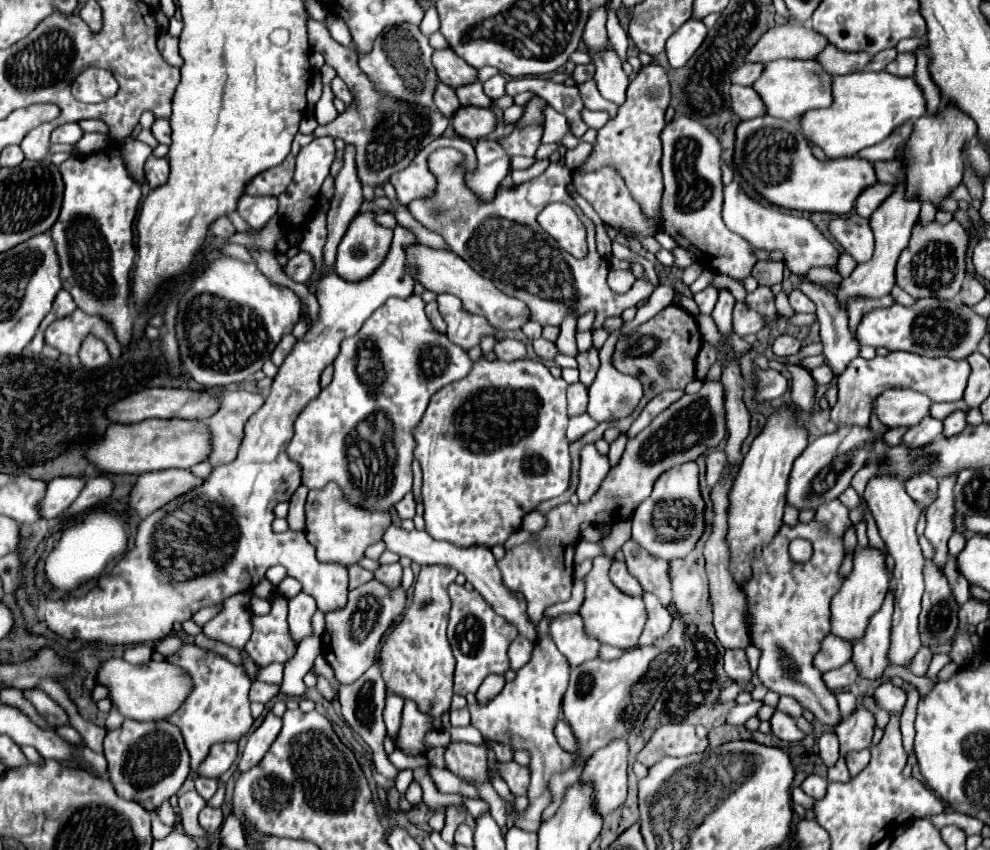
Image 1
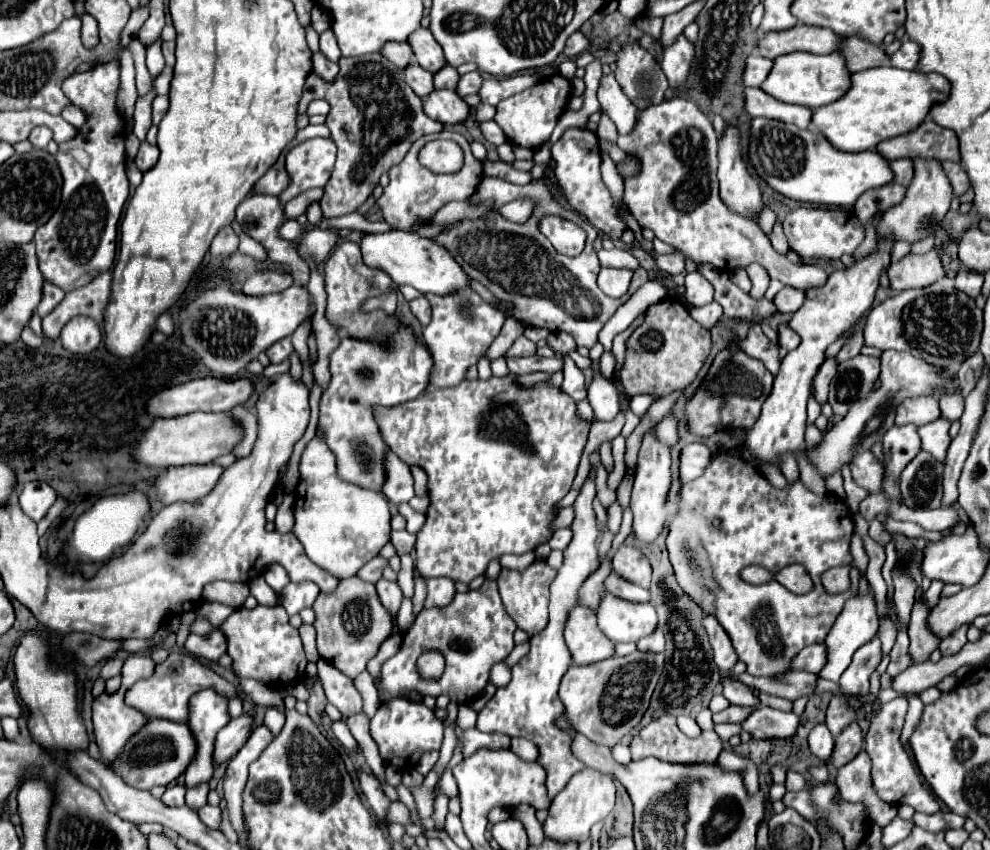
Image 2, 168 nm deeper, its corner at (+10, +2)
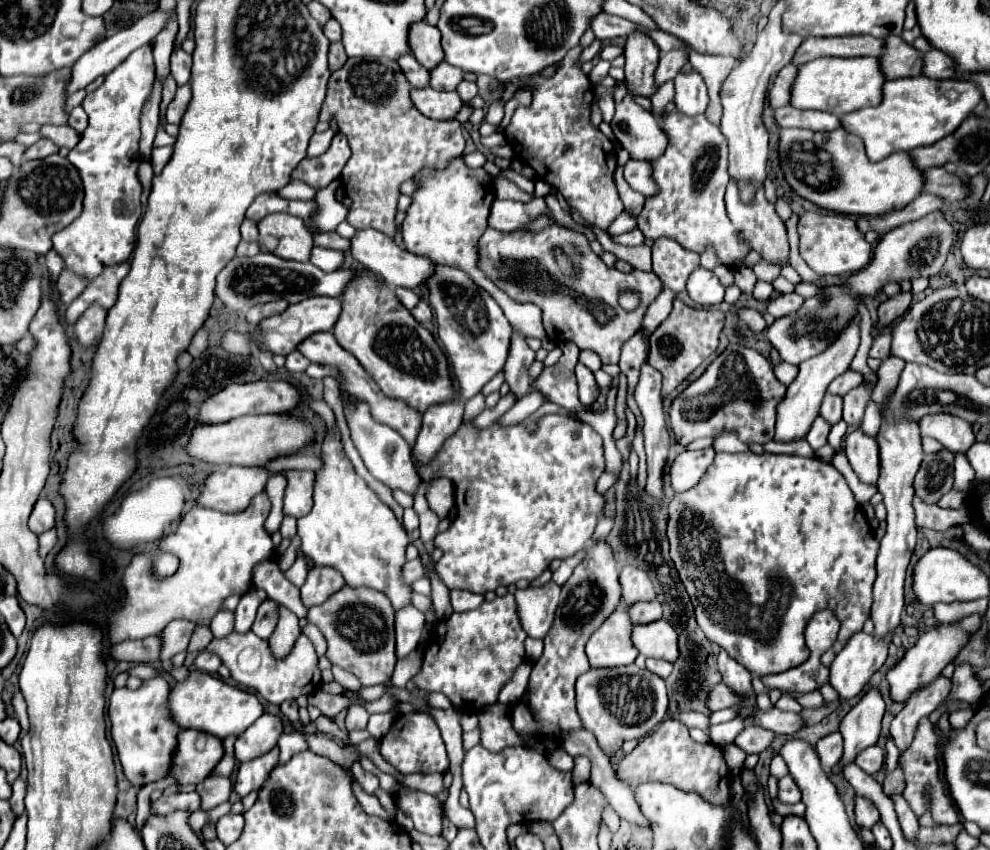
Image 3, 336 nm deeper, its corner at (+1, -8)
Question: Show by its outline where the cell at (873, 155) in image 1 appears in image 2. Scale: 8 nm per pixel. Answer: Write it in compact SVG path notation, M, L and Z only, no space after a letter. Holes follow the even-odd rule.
M925 120L915 130L883 140L875 146L875 152L885 156L887 160L897 158L935 158L935 160L955 160L959 162L959 142L957 134L937 126L933 120ZM927 154L941 154L941 156L927 156Z

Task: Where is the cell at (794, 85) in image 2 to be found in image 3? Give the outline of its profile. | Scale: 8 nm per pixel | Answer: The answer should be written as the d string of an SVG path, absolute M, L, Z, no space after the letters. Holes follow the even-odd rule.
M818 58L798 68L798 78L792 86L792 106L844 116L880 104L884 82L886 78L880 68L880 58Z

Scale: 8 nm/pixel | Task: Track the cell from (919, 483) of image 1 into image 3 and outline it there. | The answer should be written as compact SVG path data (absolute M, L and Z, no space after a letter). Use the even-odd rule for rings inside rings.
M946 448L924 456L922 466L914 478L916 494L930 504L936 504L946 492L952 490L954 454Z

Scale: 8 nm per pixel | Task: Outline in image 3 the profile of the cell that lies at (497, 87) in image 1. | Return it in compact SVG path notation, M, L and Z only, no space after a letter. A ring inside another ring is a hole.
M464 80L464 82L458 84L458 90L456 90L456 92L458 92L458 96L462 98L462 102L468 102L470 98L474 98L474 96L478 94L478 86L476 86L474 82L466 82L466 80Z

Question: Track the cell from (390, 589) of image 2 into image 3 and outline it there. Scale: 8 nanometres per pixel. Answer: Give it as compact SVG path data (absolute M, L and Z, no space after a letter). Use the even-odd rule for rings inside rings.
M414 606L396 610L396 658L406 658L412 650L418 648L426 618Z

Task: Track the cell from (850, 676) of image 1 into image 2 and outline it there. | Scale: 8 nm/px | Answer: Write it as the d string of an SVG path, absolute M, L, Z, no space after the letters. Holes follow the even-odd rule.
M791 670L791 672L783 674L781 678L755 678L747 672L739 674L735 678L741 680L749 688L759 688L761 692L767 692L771 696L781 696L781 698L787 698L787 700L811 696L815 692L817 680L819 680L817 674L797 672L797 670Z

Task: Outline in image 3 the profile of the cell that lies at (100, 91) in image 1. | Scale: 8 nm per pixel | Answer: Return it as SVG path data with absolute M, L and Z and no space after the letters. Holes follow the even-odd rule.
M146 44L134 50L114 72L106 76L104 84L96 92L88 94L82 102L82 108L86 110L90 122L88 122L88 128L82 132L82 140L76 144L76 148L70 150L68 160L78 168L80 178L84 182L84 192L86 192L84 210L70 226L56 232L52 242L54 242L54 250L64 258L66 268L86 278L98 276L104 270L104 266L112 266L112 264L128 260L134 250L134 244L136 244L134 228L142 216L142 206L140 206L142 184L136 176L138 166L140 166L140 152L138 152L140 112L142 112L146 98L152 92L152 84L154 84L152 44Z

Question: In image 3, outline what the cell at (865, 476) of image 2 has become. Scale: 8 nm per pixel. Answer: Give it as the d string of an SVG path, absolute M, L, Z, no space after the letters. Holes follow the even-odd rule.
M854 430L844 438L844 452L862 482L874 484L878 480L880 460L878 460L878 444L874 438L866 436L862 430Z

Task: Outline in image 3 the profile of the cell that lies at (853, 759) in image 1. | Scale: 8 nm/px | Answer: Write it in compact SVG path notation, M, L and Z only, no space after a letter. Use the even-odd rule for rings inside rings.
M856 796L856 822L858 822L858 826L870 830L878 820L880 820L880 814L878 814L878 808L874 806L874 802L870 802L868 798Z

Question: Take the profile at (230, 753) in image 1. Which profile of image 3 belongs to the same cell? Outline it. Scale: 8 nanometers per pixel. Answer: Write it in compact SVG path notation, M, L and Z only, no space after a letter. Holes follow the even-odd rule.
M262 714L254 726L250 726L244 734L236 738L234 752L240 762L254 760L266 752L270 752L278 738L282 736L282 718L276 714Z

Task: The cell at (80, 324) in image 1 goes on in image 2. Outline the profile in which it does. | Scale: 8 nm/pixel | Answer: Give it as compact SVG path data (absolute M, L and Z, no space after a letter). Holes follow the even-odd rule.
M111 272L97 276L89 286L69 292L63 302L43 318L43 334L49 340L57 340L61 328L77 316L91 316L99 322L103 320L105 308L111 296Z

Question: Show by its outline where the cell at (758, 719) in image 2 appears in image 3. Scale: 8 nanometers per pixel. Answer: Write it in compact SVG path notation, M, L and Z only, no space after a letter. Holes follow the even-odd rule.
M746 726L734 740L738 748L742 748L746 754L760 754L770 746L774 740L774 732L760 728L760 726Z

